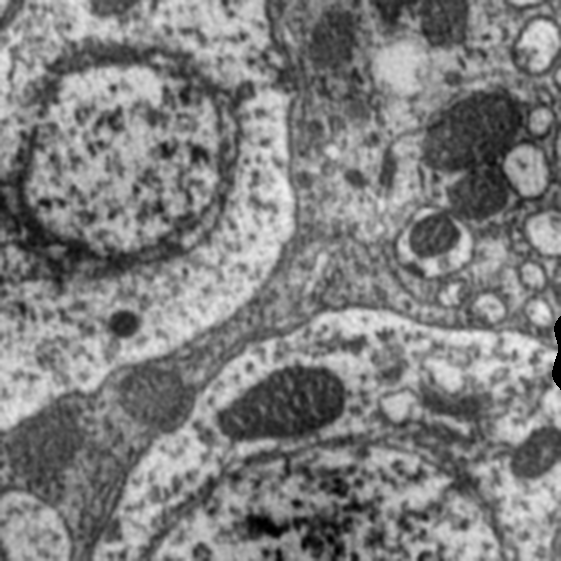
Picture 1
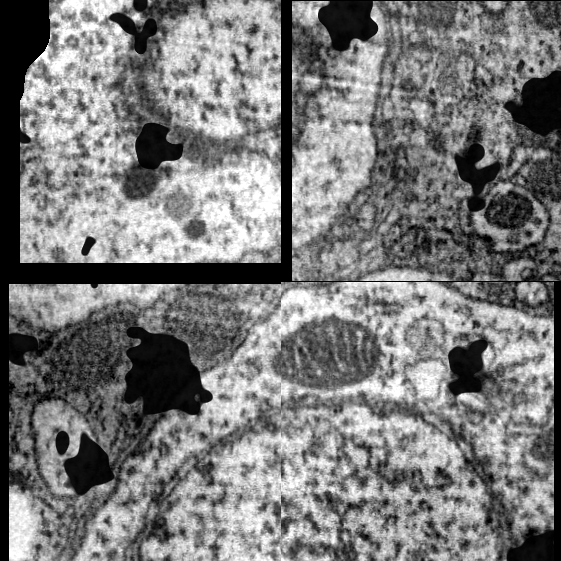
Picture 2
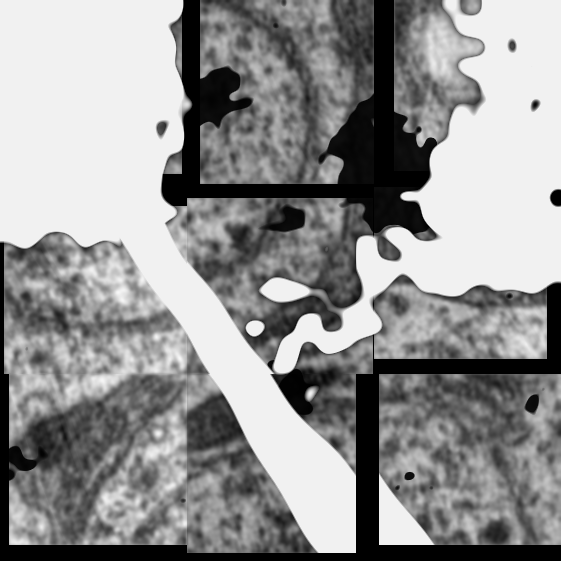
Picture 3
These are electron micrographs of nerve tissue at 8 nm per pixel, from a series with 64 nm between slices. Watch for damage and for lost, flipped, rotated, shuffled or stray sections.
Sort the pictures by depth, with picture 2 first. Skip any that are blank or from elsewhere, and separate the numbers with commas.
2, 1, 3

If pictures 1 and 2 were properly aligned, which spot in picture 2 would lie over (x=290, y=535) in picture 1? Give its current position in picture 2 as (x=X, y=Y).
(x=298, y=482)

